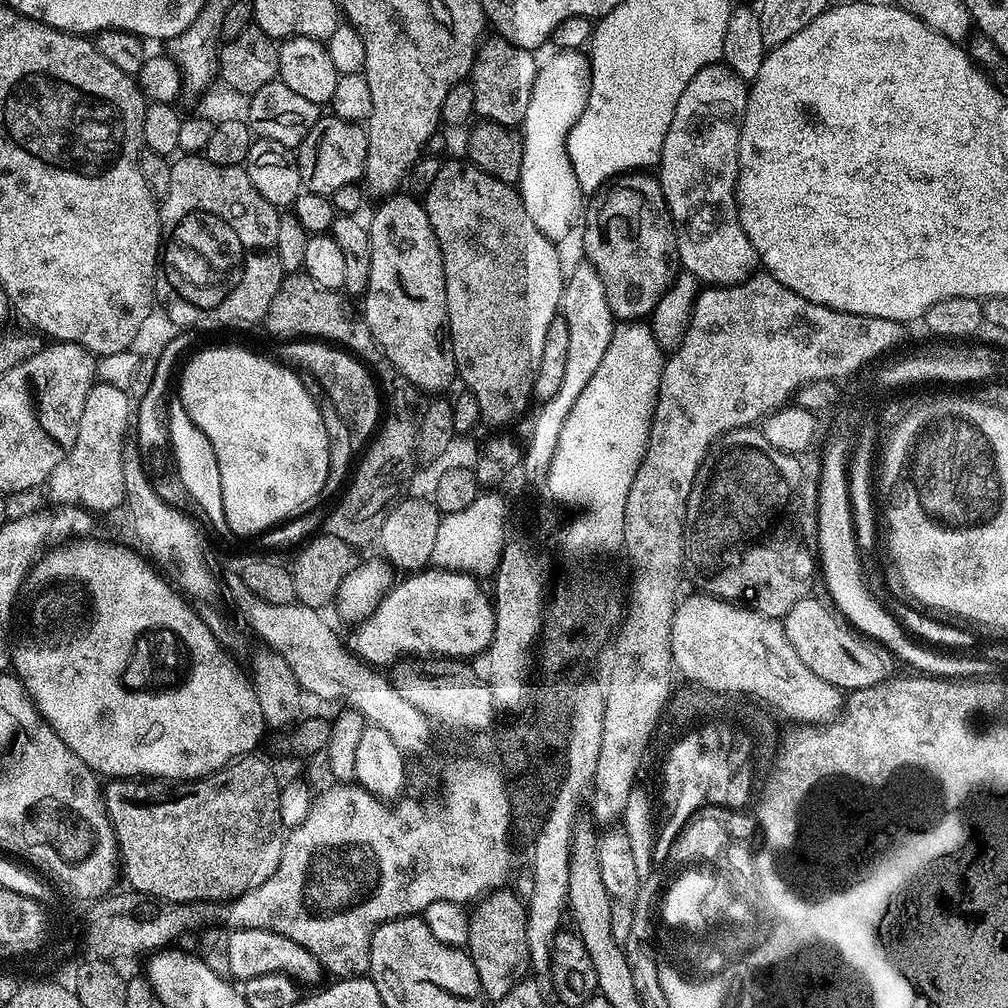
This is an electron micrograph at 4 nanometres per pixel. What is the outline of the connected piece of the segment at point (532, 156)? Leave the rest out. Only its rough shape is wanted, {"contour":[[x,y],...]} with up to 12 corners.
{"contour":[[579,49],[537,65],[517,187],[562,244],[586,208],[568,136],[589,101]]}

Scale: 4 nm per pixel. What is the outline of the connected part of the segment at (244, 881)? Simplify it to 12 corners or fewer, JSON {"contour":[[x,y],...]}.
{"contour":[[259,755],[191,782],[112,778],[123,879],[227,902],[282,858]]}

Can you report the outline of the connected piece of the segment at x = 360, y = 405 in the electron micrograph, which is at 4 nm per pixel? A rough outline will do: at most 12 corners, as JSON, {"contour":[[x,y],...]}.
{"contour":[[300,342],[291,363],[320,383],[353,449],[382,419],[373,373],[328,342]]}

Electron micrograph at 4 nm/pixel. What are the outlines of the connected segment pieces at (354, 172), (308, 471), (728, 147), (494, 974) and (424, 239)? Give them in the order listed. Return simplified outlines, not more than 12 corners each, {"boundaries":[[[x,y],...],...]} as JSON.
{"boundaries":[[[321,115],[296,152],[301,185],[332,197],[363,177],[368,133]],[[204,348],[178,397],[233,537],[324,488],[317,397],[248,348]],[[690,78],[658,179],[678,264],[704,286],[758,268],[736,205],[746,81]],[[507,888],[468,918],[466,951],[485,997],[529,961],[527,907]],[[423,203],[372,216],[362,315],[421,393],[457,379]]]}

